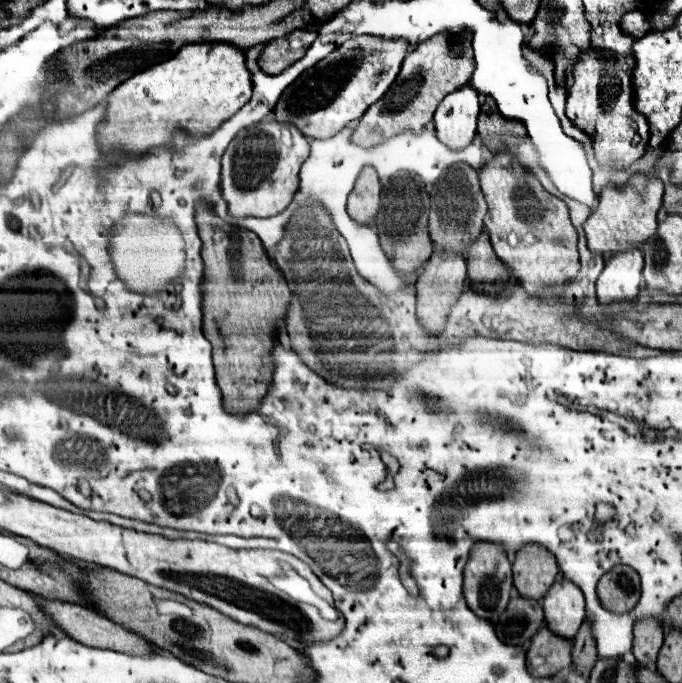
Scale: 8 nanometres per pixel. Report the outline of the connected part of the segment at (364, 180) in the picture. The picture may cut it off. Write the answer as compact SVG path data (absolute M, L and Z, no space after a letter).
M365 168L359 174L353 192L349 194L347 202L349 216L357 220L357 224L371 224L371 220L379 210L379 194L381 194L381 184L377 172L373 168Z

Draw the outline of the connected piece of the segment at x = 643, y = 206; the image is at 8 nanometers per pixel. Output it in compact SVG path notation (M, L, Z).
M633 176L623 190L605 188L599 196L599 206L585 222L587 246L593 254L601 254L605 260L617 252L627 252L629 248L641 248L643 240L649 240L657 232L657 210L663 198L663 184L657 178Z

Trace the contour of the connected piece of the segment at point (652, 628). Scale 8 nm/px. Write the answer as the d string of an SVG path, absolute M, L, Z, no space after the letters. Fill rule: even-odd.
M657 620L637 622L635 624L635 638L633 638L633 656L637 664L651 664L657 660L657 654L663 644L663 628Z

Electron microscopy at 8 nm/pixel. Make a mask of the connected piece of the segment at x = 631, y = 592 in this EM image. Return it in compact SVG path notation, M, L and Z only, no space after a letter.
M629 566L611 568L599 580L597 596L609 612L631 612L641 596L639 574Z

